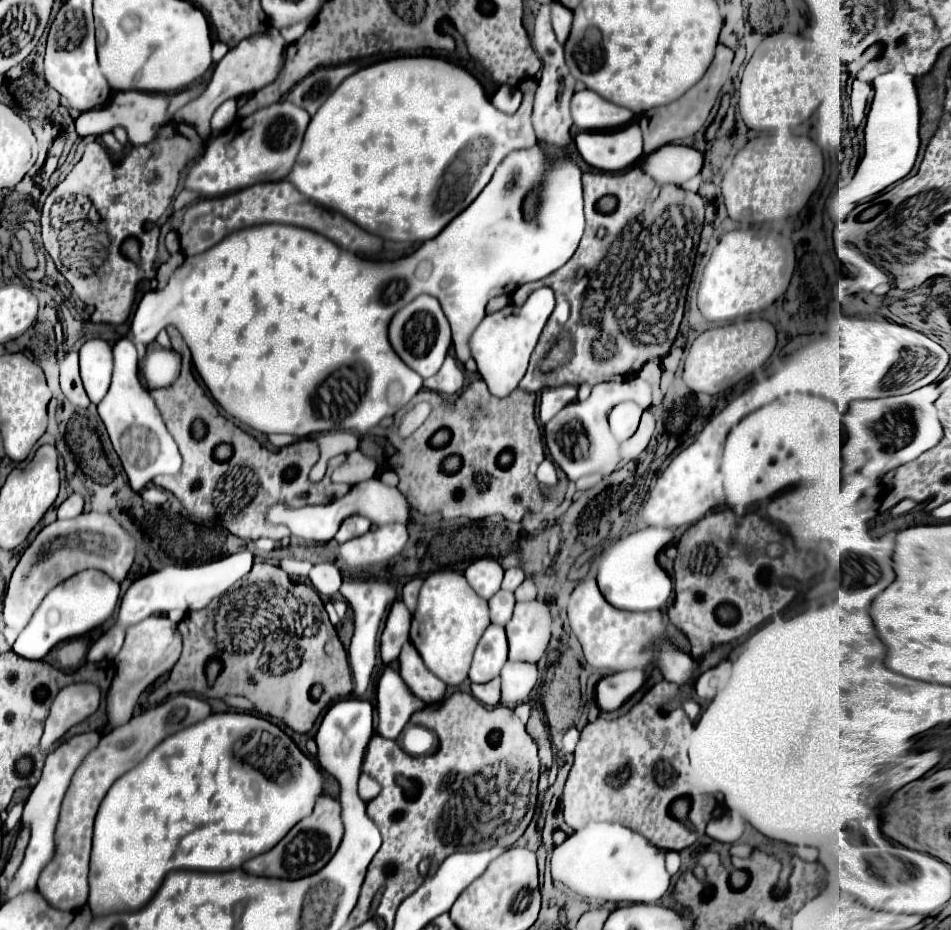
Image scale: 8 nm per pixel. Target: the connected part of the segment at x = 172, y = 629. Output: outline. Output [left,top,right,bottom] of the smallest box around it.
[107,617,181,727]

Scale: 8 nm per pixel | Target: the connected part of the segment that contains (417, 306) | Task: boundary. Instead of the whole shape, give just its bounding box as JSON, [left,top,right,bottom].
[389,295,451,379]

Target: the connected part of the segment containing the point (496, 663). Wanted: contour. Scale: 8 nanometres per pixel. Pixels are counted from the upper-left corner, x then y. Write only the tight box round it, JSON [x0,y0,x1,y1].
[469,625,507,683]

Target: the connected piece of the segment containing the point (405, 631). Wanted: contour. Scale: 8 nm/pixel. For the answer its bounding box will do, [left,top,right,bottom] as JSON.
[381,601,411,665]

